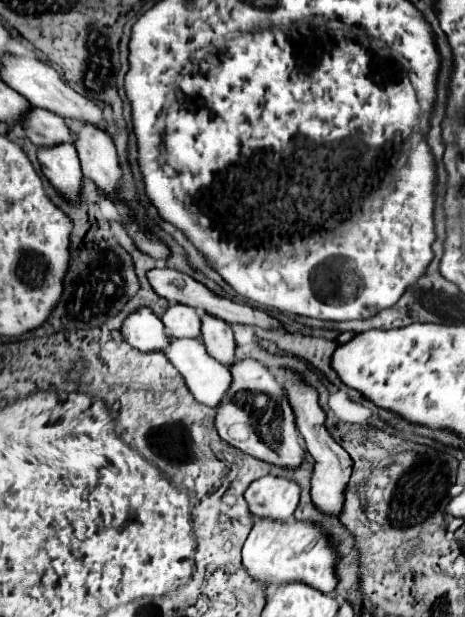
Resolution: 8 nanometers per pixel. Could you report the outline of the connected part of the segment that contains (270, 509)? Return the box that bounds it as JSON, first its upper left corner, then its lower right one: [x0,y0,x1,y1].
[244,475,300,521]

